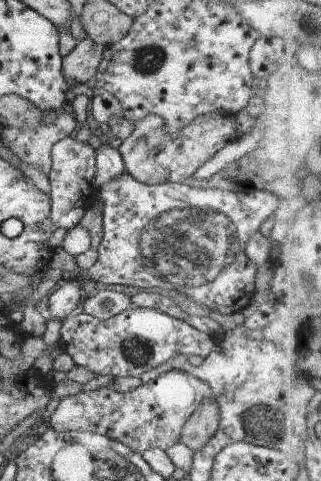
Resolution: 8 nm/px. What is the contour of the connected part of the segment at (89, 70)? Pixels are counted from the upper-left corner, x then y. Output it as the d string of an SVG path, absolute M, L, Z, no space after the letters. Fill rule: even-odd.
M92 39L80 41L66 57L62 58L62 74L69 84L86 83L96 76L106 47Z

